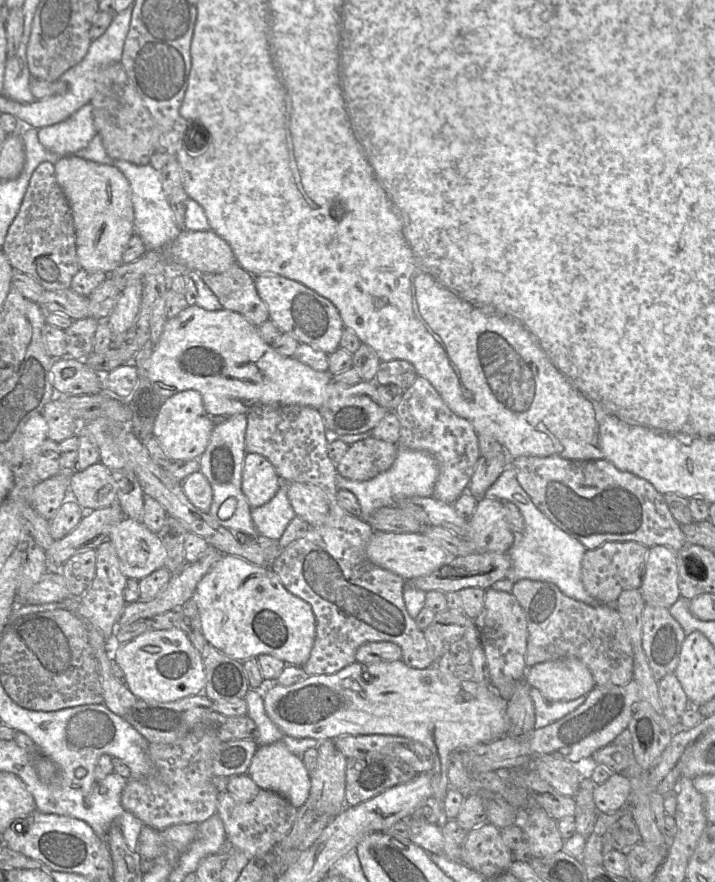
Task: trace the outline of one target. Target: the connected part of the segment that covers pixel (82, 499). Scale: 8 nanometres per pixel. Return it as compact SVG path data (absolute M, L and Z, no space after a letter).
M100 462L83 471L73 471L69 487L76 503L92 510L109 507L117 498L117 485L108 468Z

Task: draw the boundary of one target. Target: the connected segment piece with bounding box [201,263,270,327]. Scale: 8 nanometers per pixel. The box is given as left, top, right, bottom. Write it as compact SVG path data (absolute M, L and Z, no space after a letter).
M238 263L222 273L203 273L201 278L224 309L241 314L255 327L270 319L268 308L257 293L255 277Z

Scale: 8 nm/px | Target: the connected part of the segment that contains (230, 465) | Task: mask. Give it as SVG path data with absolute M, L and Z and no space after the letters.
M239 413L215 425L205 451L199 458L199 471L209 481L213 499L209 515L222 527L257 538L258 533L251 517L251 507L242 492L242 470L245 449L247 413Z

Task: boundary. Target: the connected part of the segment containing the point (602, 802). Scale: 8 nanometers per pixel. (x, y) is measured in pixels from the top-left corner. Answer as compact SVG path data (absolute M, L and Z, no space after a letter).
M611 773L603 784L595 787L593 800L599 813L614 813L626 806L630 792L630 780L622 773Z

